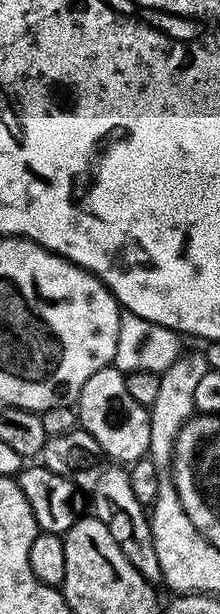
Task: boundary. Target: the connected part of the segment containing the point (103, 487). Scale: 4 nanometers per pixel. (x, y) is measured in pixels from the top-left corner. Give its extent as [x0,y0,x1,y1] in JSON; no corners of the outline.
[92,464,164,585]

